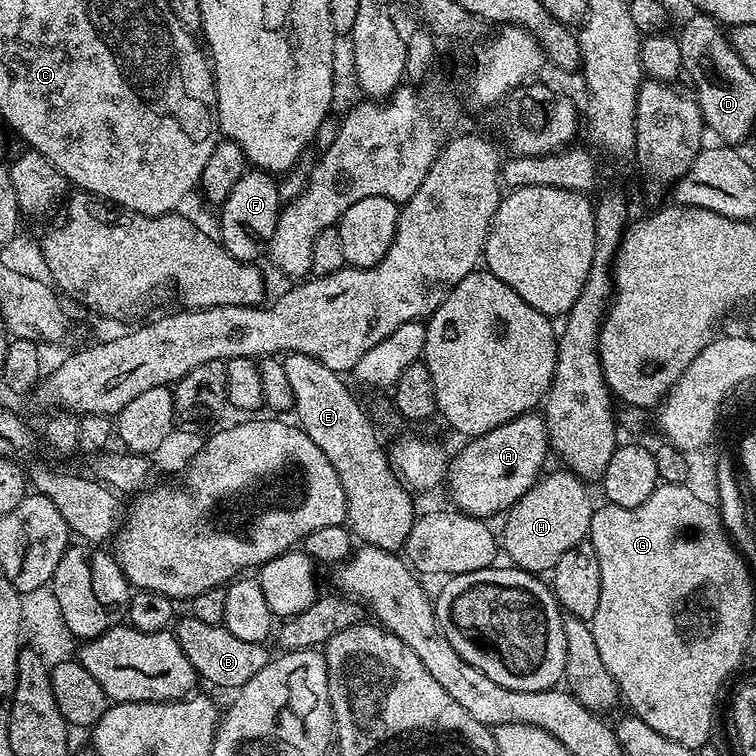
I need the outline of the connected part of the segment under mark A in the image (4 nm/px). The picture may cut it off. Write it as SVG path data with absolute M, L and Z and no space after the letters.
M535 411L523 412L518 418L498 426L481 436L473 436L467 441L468 444L461 450L457 456L451 457L448 465L448 475L446 477L446 489L448 496L453 500L451 502L457 509L466 515L477 516L481 518L499 517L507 513L513 504L530 490L541 475L540 467L544 464L544 459L550 456L550 445L548 442L548 427L544 425L543 415Z

